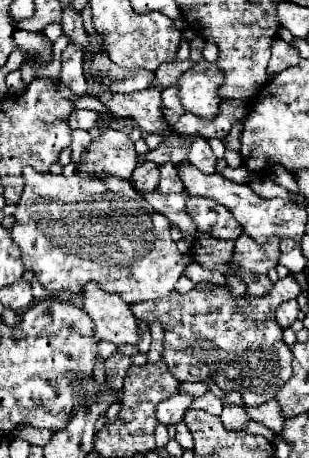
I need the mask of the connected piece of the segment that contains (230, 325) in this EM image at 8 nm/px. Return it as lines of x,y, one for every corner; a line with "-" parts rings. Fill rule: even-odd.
198,282
194,290
190,290
188,294
172,292
168,298
154,300
154,302
138,302
138,304
132,304
130,308
138,320
162,324
164,328
162,360
166,362
166,366
170,368
170,374
176,380
204,382
212,378
220,386
220,390
240,392
246,406
262,406
276,396
278,388
282,388
282,384
290,378
290,372
292,372
290,368
292,350
282,340
282,328
274,322
274,312
282,300
288,300
288,298
278,298
276,286
272,288
268,296
252,300
244,296
234,298
232,292
228,292
226,288
218,284

